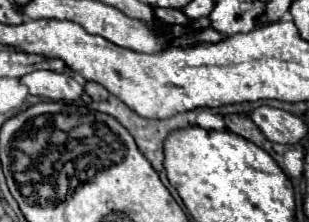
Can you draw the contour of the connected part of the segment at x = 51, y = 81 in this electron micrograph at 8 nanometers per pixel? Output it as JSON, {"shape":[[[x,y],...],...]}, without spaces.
{"shape":[[[36,71],[24,75],[20,81],[28,85],[28,91],[32,95],[50,99],[50,101],[64,101],[74,103],[82,99],[84,85],[76,81],[76,77],[68,73],[54,73],[54,71]]]}

